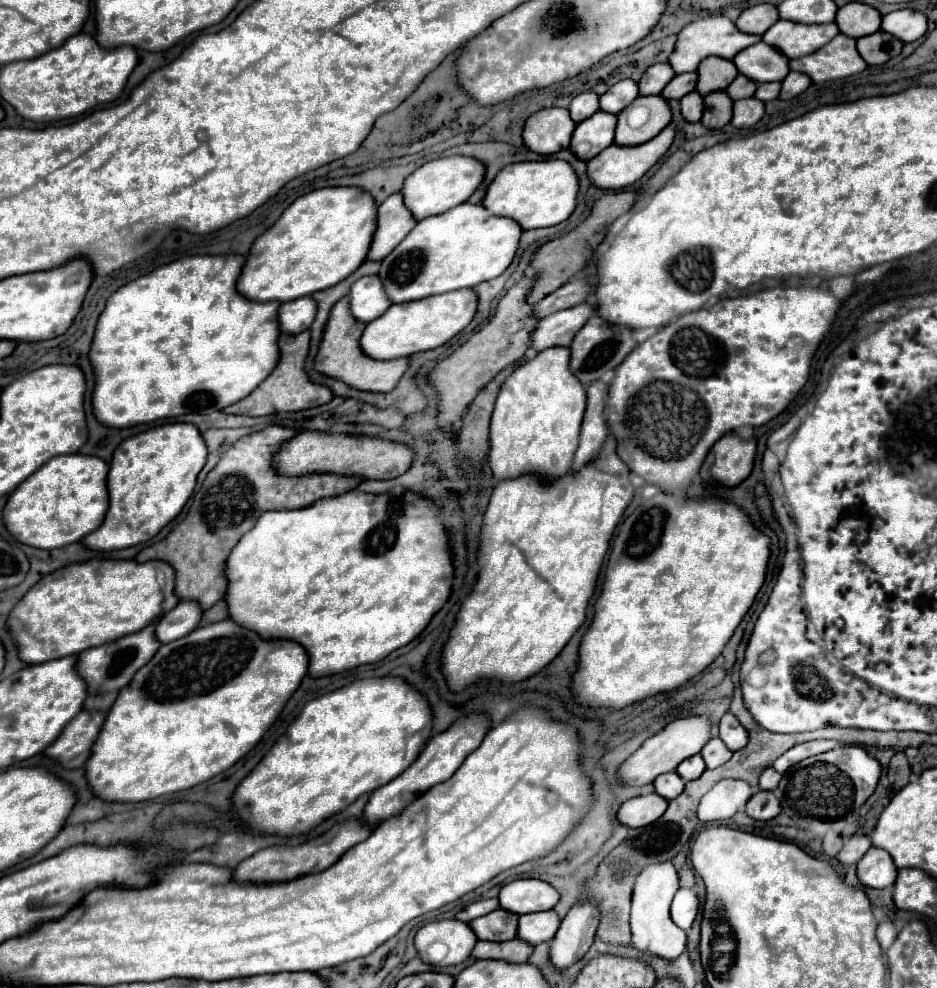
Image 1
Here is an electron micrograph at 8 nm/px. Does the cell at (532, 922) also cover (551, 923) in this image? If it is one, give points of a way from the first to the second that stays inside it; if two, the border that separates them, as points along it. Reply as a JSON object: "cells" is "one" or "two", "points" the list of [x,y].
{"cells":"one","points":[[542,923]]}

